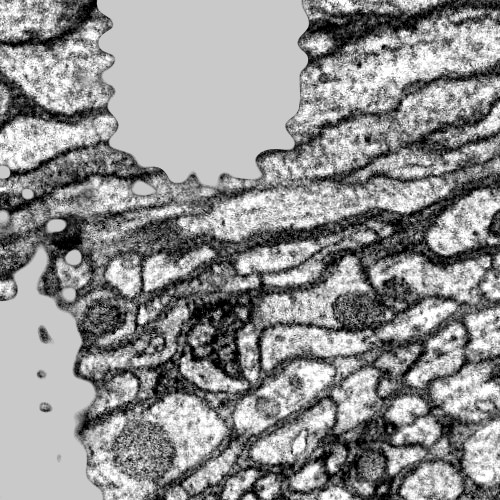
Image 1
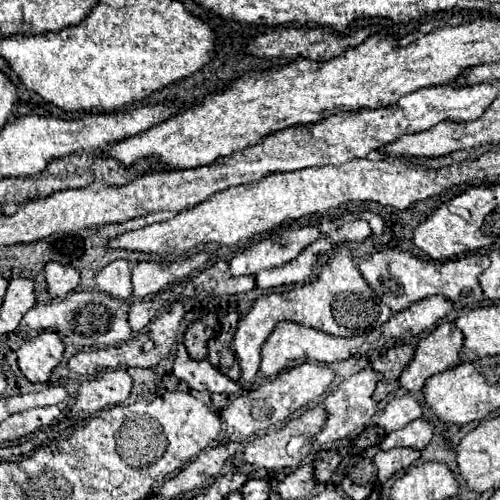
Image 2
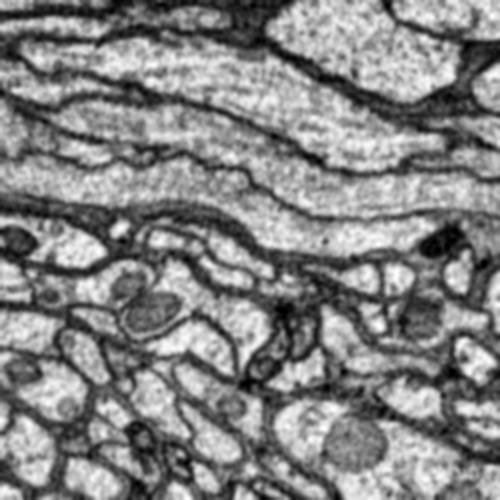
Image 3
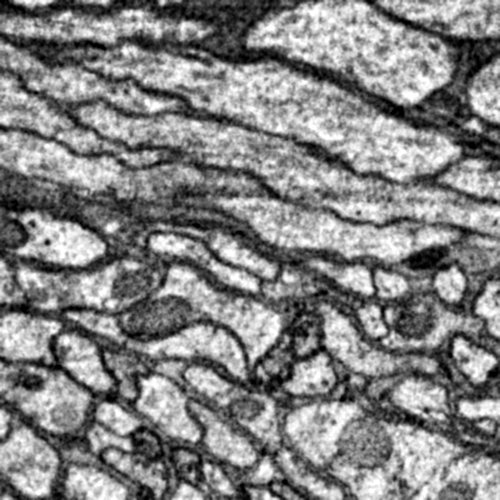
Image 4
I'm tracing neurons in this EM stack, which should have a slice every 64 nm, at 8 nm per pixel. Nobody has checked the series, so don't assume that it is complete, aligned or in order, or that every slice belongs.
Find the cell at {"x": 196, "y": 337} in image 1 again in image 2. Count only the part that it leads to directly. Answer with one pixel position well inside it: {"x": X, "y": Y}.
{"x": 197, "y": 347}

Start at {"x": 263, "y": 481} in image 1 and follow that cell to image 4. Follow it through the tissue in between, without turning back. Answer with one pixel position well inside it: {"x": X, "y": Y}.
{"x": 258, "y": 499}

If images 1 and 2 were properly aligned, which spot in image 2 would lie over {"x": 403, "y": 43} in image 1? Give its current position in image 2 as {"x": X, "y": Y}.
{"x": 403, "y": 48}

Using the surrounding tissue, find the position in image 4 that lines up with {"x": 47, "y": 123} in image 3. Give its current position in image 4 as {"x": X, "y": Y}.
{"x": 46, "y": 111}

